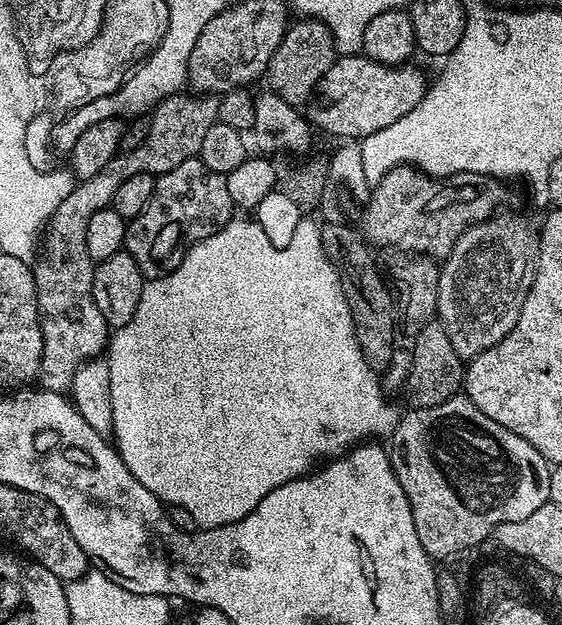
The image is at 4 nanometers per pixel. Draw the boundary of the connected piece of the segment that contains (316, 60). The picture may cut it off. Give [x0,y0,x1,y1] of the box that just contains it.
[265,17,337,108]

